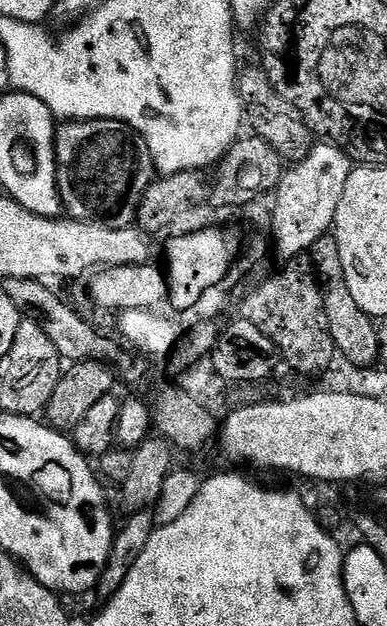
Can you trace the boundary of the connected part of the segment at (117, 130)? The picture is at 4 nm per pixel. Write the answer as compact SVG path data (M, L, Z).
M116 119L60 122L55 128L55 164L57 189L64 212L72 219L81 219L84 223L100 223L109 229L125 229L138 220L141 201L157 175L147 142L128 123Z

